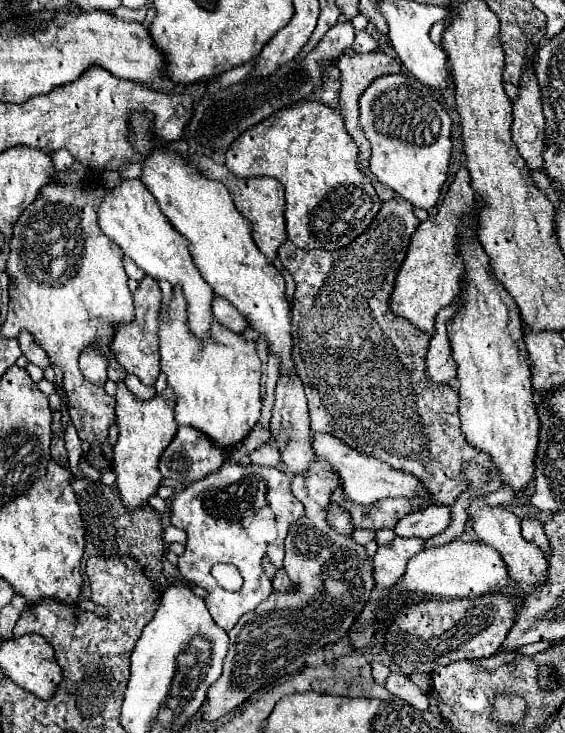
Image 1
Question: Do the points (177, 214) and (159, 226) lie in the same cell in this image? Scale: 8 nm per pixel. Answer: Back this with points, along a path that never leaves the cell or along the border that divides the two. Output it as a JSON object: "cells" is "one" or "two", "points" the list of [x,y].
{"cells":"two","points":[[146,188],[156,198],[157,205],[160,205],[164,216],[168,218],[170,224],[189,242],[188,252],[190,254]]}

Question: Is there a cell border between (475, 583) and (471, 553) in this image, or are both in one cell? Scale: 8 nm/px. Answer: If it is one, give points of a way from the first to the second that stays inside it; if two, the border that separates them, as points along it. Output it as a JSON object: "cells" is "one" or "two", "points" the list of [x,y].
{"cells":"one","points":[[475,568]]}

